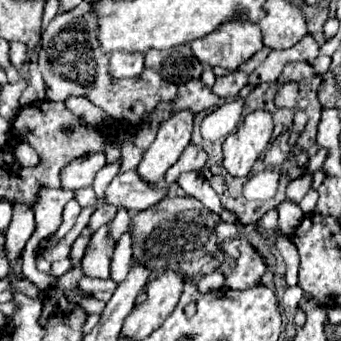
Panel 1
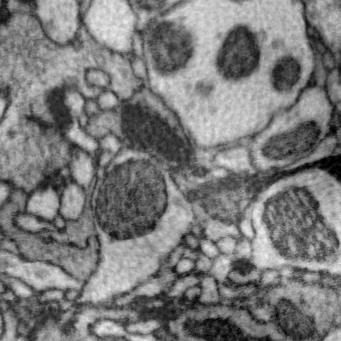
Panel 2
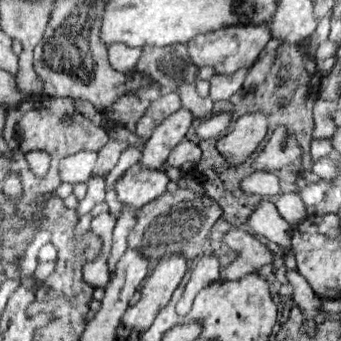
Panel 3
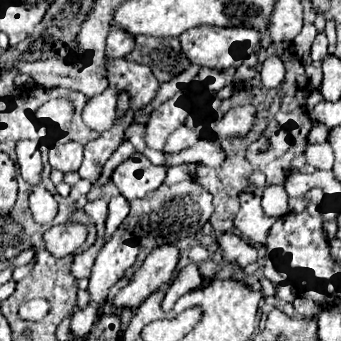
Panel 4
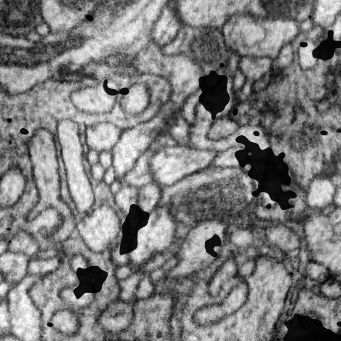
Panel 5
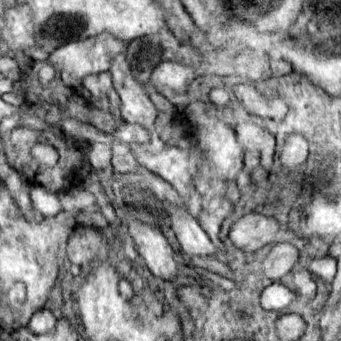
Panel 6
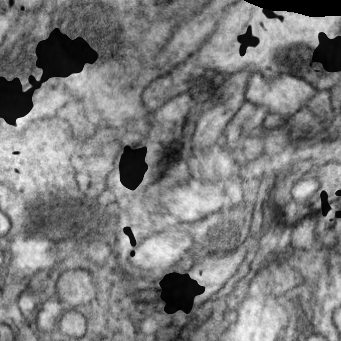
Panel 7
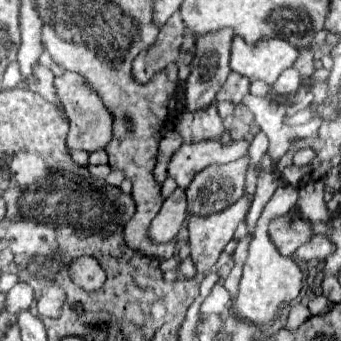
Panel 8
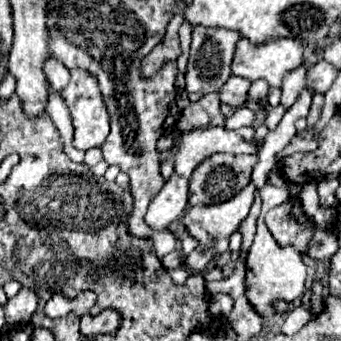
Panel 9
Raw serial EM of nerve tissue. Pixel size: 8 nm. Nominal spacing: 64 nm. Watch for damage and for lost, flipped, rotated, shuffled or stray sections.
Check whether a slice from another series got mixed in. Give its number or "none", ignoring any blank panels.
2

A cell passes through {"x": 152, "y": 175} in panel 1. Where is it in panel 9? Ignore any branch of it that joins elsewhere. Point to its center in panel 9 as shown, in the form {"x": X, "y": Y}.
{"x": 211, "y": 52}

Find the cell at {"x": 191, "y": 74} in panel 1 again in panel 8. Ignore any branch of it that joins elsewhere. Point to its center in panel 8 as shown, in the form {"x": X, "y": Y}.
{"x": 175, "y": 44}

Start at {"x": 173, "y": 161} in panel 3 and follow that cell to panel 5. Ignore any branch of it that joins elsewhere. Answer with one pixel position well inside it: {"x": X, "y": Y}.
{"x": 223, "y": 128}

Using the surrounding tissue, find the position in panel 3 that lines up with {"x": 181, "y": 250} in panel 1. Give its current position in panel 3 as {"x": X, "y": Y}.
{"x": 174, "y": 244}

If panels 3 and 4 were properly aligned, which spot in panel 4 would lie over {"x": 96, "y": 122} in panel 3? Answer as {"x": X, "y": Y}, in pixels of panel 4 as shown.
{"x": 85, "y": 115}

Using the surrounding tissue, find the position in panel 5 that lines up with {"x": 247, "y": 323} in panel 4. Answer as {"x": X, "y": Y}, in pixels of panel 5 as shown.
{"x": 280, "y": 304}

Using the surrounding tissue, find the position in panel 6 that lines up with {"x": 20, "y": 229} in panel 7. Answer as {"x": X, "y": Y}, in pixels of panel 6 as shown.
{"x": 339, "y": 193}

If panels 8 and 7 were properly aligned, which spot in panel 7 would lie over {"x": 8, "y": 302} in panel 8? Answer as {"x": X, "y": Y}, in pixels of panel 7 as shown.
{"x": 10, "y": 315}

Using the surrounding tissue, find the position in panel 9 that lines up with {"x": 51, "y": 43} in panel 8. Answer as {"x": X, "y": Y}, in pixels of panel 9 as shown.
{"x": 48, "y": 40}

